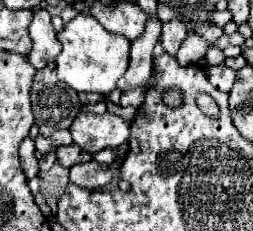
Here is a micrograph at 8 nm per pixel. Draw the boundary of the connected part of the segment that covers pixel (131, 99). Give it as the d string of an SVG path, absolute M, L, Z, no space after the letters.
M134 87L134 89L126 91L126 93L122 95L122 99L120 99L120 105L122 105L122 107L128 107L128 105L138 107L138 105L144 103L144 93L146 93L144 87Z

